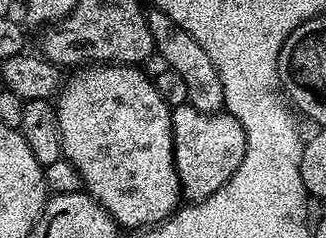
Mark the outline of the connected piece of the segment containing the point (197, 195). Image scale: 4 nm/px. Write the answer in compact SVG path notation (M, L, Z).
M189 102L173 109L170 117L174 135L174 165L182 184L183 197L190 202L206 200L216 194L220 186L228 183L232 174L236 174L240 162L244 162L244 126L240 126L235 116L201 112Z

